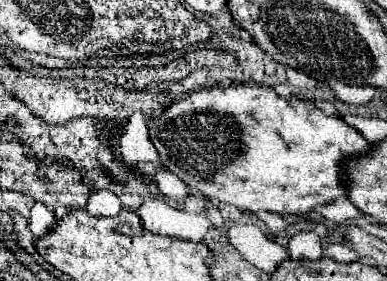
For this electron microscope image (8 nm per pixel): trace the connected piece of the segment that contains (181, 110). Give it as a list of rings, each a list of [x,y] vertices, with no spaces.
[[[216,86],[216,88],[202,88],[202,90],[188,92],[186,96],[176,100],[170,108],[166,108],[160,116],[152,118],[150,140],[152,140],[154,148],[158,150],[160,164],[164,168],[168,168],[172,174],[176,174],[186,186],[190,186],[190,190],[202,194],[204,198],[216,198],[218,202],[236,206],[238,210],[248,210],[254,214],[260,210],[276,212],[276,214],[306,214],[314,206],[328,204],[334,198],[346,196],[346,186],[342,182],[342,160],[358,156],[364,150],[370,150],[370,144],[362,138],[362,134],[354,132],[352,126],[346,126],[346,122],[342,122],[340,116],[328,116],[320,108],[316,108],[314,102],[310,102],[310,100],[302,100],[298,96],[292,96],[292,94],[280,96],[274,88],[264,88],[264,86],[228,86],[228,88]]]

